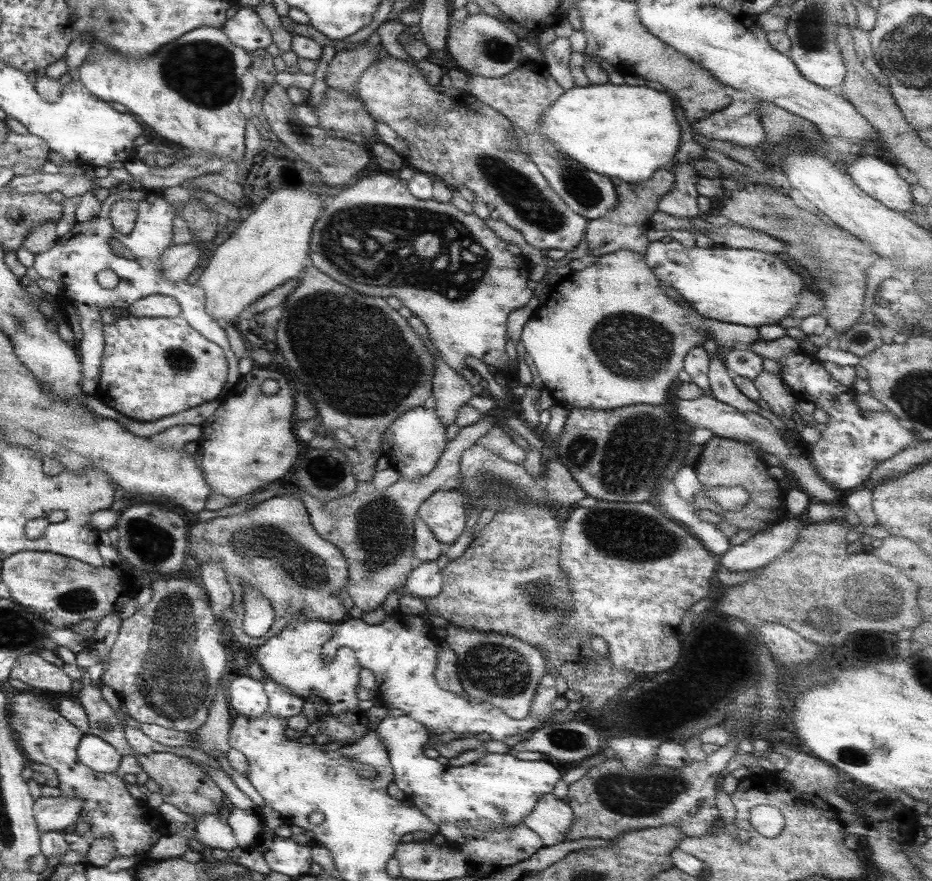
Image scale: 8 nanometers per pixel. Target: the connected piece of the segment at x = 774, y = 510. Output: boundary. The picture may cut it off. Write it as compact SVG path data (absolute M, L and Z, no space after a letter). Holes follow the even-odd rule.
M711 437L703 443L694 463L697 482L701 484L702 490L693 496L691 500L693 508L695 510L711 510L722 521L727 522L727 524L733 524L739 531L751 531L755 528L760 531L763 527L767 527L768 524L776 524L778 520L782 520L787 515L783 504L785 491L768 474L769 467L755 453L756 449L757 447L741 441L719 437ZM719 486L725 488L740 486L743 488L749 496L745 507L733 512L727 512L715 505L715 502L711 501L711 497L703 491L703 488Z

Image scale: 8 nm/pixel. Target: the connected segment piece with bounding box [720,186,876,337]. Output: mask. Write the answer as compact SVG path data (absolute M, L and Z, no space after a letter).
M753 186L731 192L721 206L720 215L736 225L768 234L784 244L783 253L787 253L809 274L809 290L821 297L823 317L836 337L855 320L860 320L866 268L872 263L869 258L876 255L866 244L823 224L813 216L813 212L803 212L789 200L789 196L777 194L769 188Z

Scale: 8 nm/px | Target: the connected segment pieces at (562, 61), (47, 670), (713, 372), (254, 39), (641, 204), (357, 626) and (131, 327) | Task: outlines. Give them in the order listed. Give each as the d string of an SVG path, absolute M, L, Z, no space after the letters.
M556 38L545 50L541 50L543 54L542 63L546 66L547 72L551 78L565 91L576 86L572 81L569 72L569 60L572 54L569 41L564 38Z
M37 653L17 654L8 678L15 678L27 684L30 689L62 693L70 691L72 682L61 667L41 659Z
M717 353L709 359L707 371L710 396L715 400L731 406L739 412L756 412L757 404L749 400L732 381L732 375L726 370L723 360Z
M239 7L221 24L221 32L229 39L229 43L245 52L265 49L271 42L270 32L261 23L254 10Z
M660 169L649 179L639 183L626 183L613 177L610 179L617 200L607 215L585 221L583 237L587 244L588 255L600 257L616 250L630 250L643 255L650 243L645 237L645 233L651 228L649 217L656 211L657 195L666 193L672 187L672 173L668 169Z
M419 615L403 616L403 623L389 617L378 624L369 625L358 618L344 618L334 624L334 633L323 645L320 656L329 662L339 646L353 650L360 668L365 668L374 676L377 698L385 707L397 708L403 715L422 724L429 734L435 736L443 732L455 732L462 736L484 732L492 739L515 735L535 729L538 720L527 715L523 720L513 720L489 703L474 703L461 695L441 690L435 684L436 665L435 642L431 640L431 625Z
M128 314L119 317L116 322L104 324L102 333L104 347L100 373L91 395L133 421L155 421L199 406L217 398L224 386L227 365L222 348L193 330L180 315L173 318L137 318Z

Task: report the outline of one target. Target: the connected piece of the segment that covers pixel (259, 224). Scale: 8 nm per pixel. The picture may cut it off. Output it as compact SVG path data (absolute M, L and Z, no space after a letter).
M281 188L271 192L254 208L245 220L233 225L231 235L213 251L207 267L195 284L201 288L205 297L206 313L215 320L224 320L228 324L238 324L238 314L257 297L273 290L286 280L298 277L309 265L308 242L313 223L323 208L323 201L311 191L297 188Z

